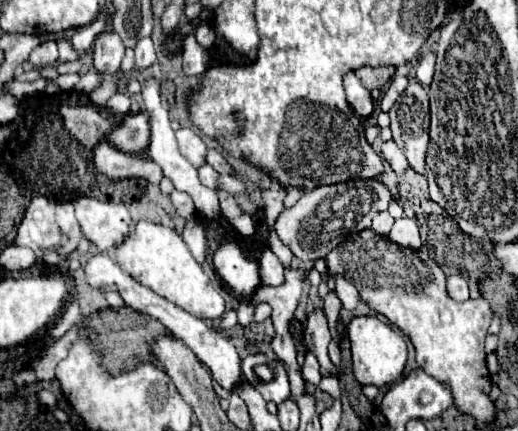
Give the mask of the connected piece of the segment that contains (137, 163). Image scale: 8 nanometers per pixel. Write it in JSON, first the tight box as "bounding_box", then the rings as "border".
{"bounding_box":[93,140,163,184],"border":[[[105,140],[95,146],[93,162],[95,168],[111,180],[145,178],[153,184],[159,184],[163,178],[161,168],[151,160],[149,154],[125,154]]]}

